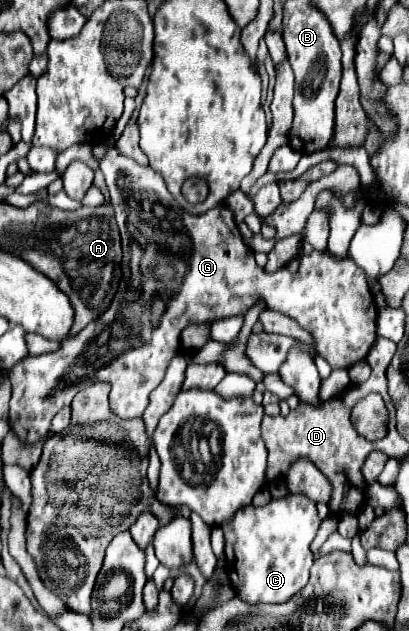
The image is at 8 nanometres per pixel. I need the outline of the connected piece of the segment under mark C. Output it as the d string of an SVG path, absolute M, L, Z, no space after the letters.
M304 494L270 500L264 508L246 506L232 522L222 524L226 538L226 574L246 604L282 604L292 600L308 582L312 566L310 544L320 528L316 504Z

